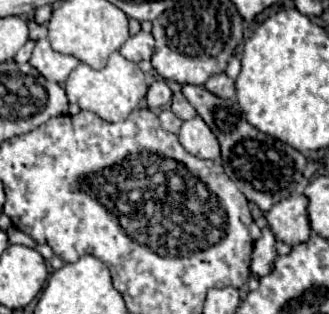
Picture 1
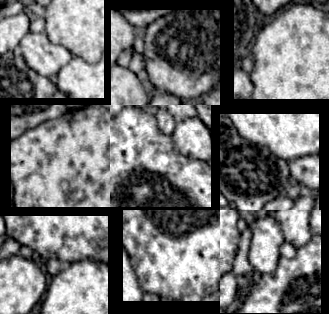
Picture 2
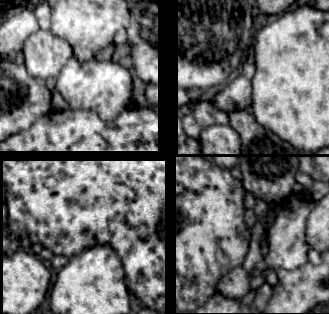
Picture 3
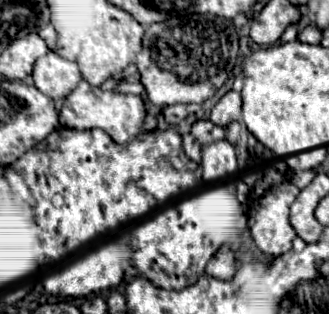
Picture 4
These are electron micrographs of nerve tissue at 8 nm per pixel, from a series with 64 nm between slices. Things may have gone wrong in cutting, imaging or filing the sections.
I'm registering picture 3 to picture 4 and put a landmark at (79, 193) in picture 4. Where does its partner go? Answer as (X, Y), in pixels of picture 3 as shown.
(75, 175)

